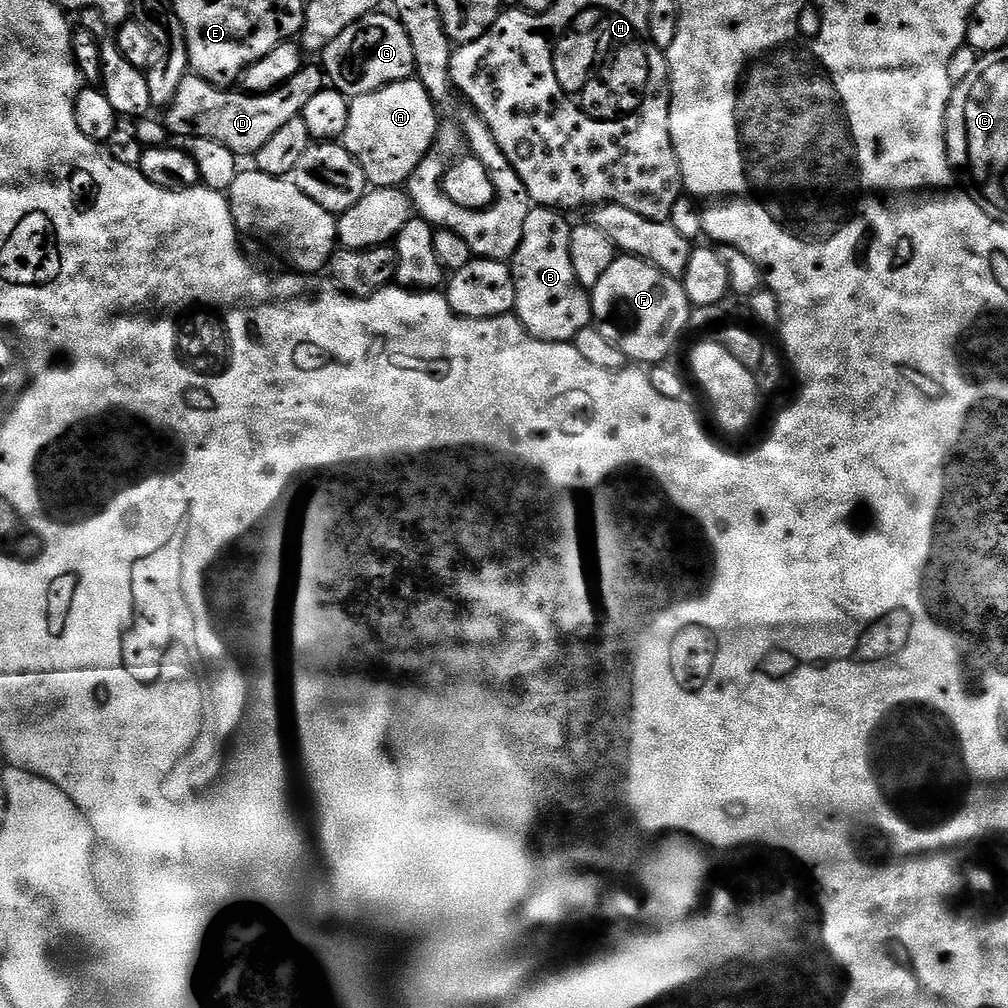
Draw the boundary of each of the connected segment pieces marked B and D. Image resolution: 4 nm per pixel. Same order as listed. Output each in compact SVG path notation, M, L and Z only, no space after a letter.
M534 206L526 214L526 226L522 226L522 242L515 256L511 257L512 277L516 291L514 315L533 336L549 340L552 344L566 344L575 341L580 330L593 323L592 298L589 289L574 272L574 258L570 256L570 234L573 225L563 211L552 206Z
M320 66L300 68L298 74L294 74L294 78L290 78L280 88L255 94L243 90L232 92L236 90L211 84L198 75L189 74L182 78L182 84L166 109L168 128L177 132L181 138L214 138L225 144L231 152L241 157L251 157L262 150L262 146L266 146L266 142L270 142L270 138L274 138L274 134L278 134L278 130L282 130L290 118L301 115L306 102L310 102L310 98L314 98L314 94L321 92L325 86L326 73Z

